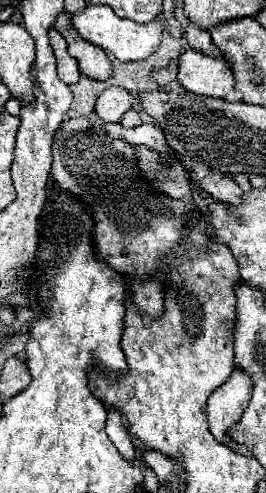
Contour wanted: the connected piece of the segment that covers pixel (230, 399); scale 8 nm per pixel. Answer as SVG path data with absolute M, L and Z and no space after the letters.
M236 368L230 378L220 388L216 388L214 394L210 394L206 414L210 422L210 432L214 432L218 440L224 440L222 436L226 436L228 424L236 424L240 420L240 414L250 400L250 388L250 378Z

